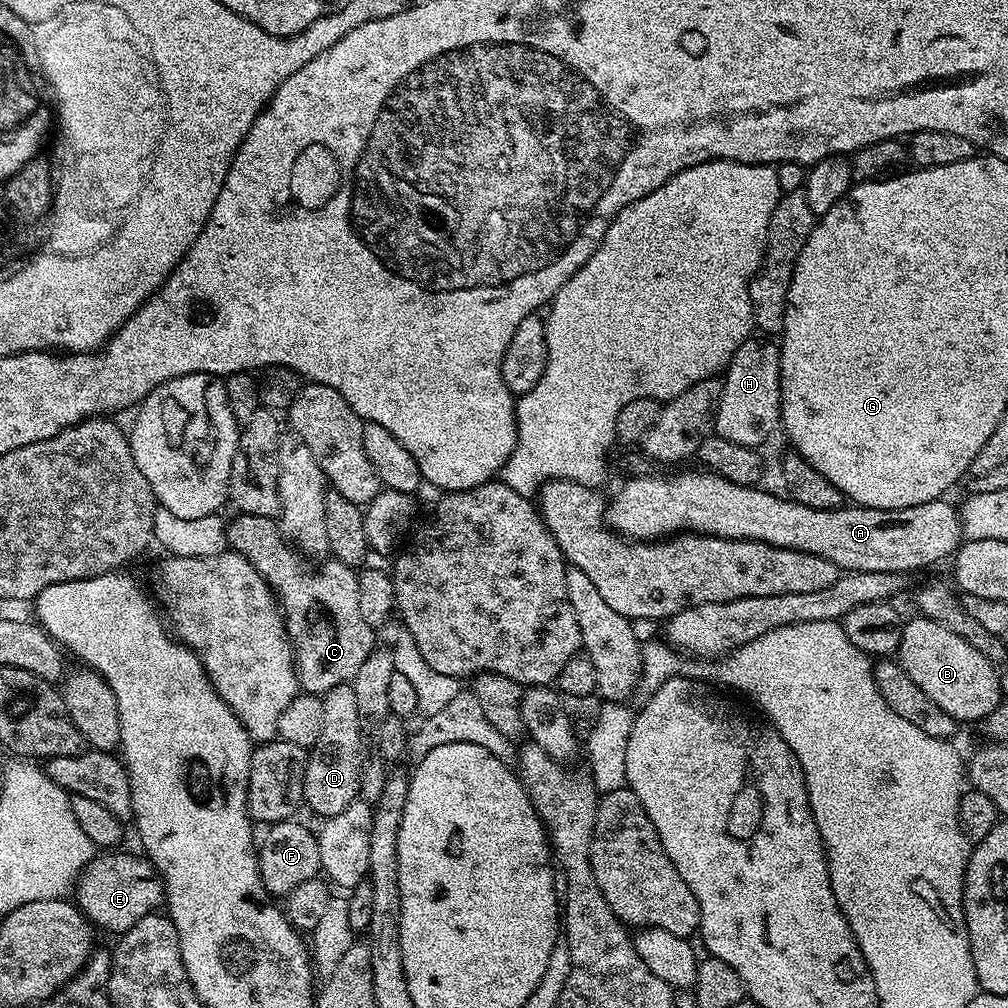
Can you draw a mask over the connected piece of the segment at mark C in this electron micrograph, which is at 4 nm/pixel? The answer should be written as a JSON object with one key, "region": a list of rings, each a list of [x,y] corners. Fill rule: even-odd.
{"region":[[[236,514],[236,515],[233,515],[233,517],[234,517],[233,520],[229,519],[227,521],[227,524],[226,524],[226,527],[228,529],[227,547],[229,549],[231,549],[231,551],[237,552],[238,554],[242,554],[243,556],[245,556],[245,558],[247,558],[247,560],[250,562],[250,566],[254,566],[254,570],[258,570],[258,574],[262,574],[262,578],[272,588],[272,591],[273,591],[273,593],[274,593],[274,595],[275,595],[275,597],[276,597],[276,599],[279,603],[280,611],[284,613],[284,629],[286,629],[287,632],[288,632],[288,641],[292,643],[292,654],[296,658],[296,674],[297,674],[297,677],[298,677],[299,687],[301,689],[303,689],[303,691],[305,691],[305,692],[311,692],[313,694],[323,694],[325,692],[329,692],[329,690],[331,688],[333,688],[334,686],[338,686],[339,684],[349,683],[354,678],[354,674],[358,674],[358,670],[361,668],[362,662],[366,662],[366,658],[370,658],[370,654],[372,653],[373,648],[377,647],[377,644],[378,644],[377,633],[374,631],[374,629],[372,629],[370,627],[370,625],[368,625],[366,623],[366,621],[364,619],[362,619],[362,613],[360,613],[360,609],[358,607],[358,572],[357,572],[357,569],[355,567],[353,567],[353,565],[343,564],[341,560],[333,560],[331,558],[325,559],[323,562],[320,562],[320,563],[325,562],[325,564],[320,564],[320,565],[317,566],[317,568],[311,568],[311,566],[308,565],[308,564],[311,564],[311,563],[308,563],[300,555],[300,553],[297,552],[295,548],[291,547],[289,545],[288,541],[284,539],[284,534],[283,534],[283,532],[280,531],[280,525],[279,525],[279,523],[277,523],[277,521],[275,519],[269,518],[267,516],[245,516],[243,514]],[[324,612],[325,612],[326,615],[328,615],[328,624],[332,628],[324,628]]]}

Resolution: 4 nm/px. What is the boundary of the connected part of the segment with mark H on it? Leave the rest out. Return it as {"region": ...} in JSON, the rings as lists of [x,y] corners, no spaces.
{"region":[[[772,338],[756,339],[742,342],[722,373],[724,385],[716,407],[714,432],[730,442],[738,442],[738,446],[759,449],[781,427],[780,345]]]}

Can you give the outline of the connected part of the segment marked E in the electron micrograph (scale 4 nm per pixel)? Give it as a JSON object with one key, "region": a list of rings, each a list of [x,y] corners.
{"region":[[[112,850],[107,854],[97,855],[80,873],[74,889],[74,903],[83,912],[89,924],[97,929],[105,928],[108,932],[116,932],[115,934],[130,930],[130,926],[134,926],[138,918],[146,918],[164,904],[164,883],[160,881],[160,873],[156,871],[156,867],[143,855],[131,856],[128,852],[120,851]]]}

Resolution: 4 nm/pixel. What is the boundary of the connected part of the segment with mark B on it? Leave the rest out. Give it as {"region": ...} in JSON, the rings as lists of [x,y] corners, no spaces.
{"region":[[[917,615],[915,619],[909,619],[902,630],[898,653],[898,662],[902,670],[906,670],[906,674],[914,678],[914,683],[922,690],[922,694],[926,694],[926,698],[930,698],[930,702],[938,702],[938,706],[942,706],[942,710],[946,710],[946,714],[953,716],[957,722],[983,720],[986,714],[990,714],[990,710],[994,710],[1002,702],[997,665],[987,660],[977,648],[970,646],[966,638],[954,634],[954,630],[946,630],[946,626],[922,615]]]}

